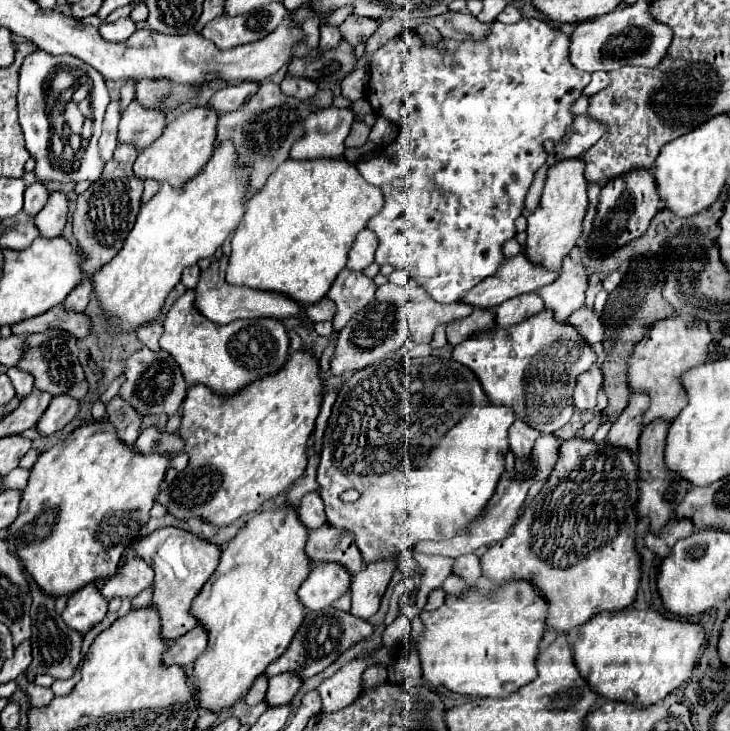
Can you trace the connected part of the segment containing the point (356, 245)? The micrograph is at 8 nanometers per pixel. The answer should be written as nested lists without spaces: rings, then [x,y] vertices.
[[[361,230],[357,234],[357,240],[353,242],[351,250],[349,250],[349,260],[347,260],[347,268],[351,272],[361,272],[365,270],[371,262],[373,262],[373,254],[375,254],[375,234],[371,230]]]

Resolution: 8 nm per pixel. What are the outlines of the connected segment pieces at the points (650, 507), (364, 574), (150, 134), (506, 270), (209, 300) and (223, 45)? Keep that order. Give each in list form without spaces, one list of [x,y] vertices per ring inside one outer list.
[[[649,424],[647,428],[643,428],[641,438],[639,438],[639,464],[637,464],[639,466],[639,504],[637,504],[637,512],[641,518],[649,518],[649,526],[655,536],[659,536],[661,528],[673,518],[677,504],[683,500],[683,496],[691,488],[691,484],[687,484],[679,476],[671,474],[665,466],[663,450],[665,450],[667,428],[669,428],[669,424]]]
[[[397,558],[373,562],[373,564],[367,564],[359,572],[359,576],[353,576],[349,614],[367,620],[379,610],[381,598],[391,580],[391,574],[395,572],[395,566],[397,566]]]
[[[135,100],[125,108],[119,122],[119,144],[131,144],[139,152],[155,142],[165,128],[163,112],[147,110],[135,104]]]
[[[519,254],[519,256],[515,256],[515,258],[503,260],[503,264],[501,264],[499,270],[495,272],[495,276],[487,276],[487,280],[481,280],[481,282],[475,284],[469,292],[461,294],[459,302],[469,304],[469,306],[475,306],[475,308],[491,310],[491,308],[499,306],[501,302],[505,302],[505,300],[509,300],[509,298],[515,298],[515,296],[519,296],[519,294],[529,294],[529,292],[535,292],[535,290],[543,288],[545,284],[551,284],[551,280],[555,280],[555,276],[559,276],[559,272],[547,272],[545,268],[531,264],[531,262],[525,258],[525,254]]]
[[[219,258],[211,262],[207,270],[201,272],[199,284],[195,288],[195,308],[211,322],[215,324],[229,324],[239,318],[287,318],[299,312],[299,304],[289,300],[287,296],[279,296],[273,292],[253,290],[245,286],[229,286],[225,282],[225,270],[227,270],[227,258]]]
[[[281,2],[267,4],[259,10],[241,14],[241,16],[219,16],[203,28],[203,36],[211,40],[219,50],[227,50],[239,44],[249,44],[255,40],[261,40],[269,32],[273,32],[283,16],[287,14],[285,6]]]

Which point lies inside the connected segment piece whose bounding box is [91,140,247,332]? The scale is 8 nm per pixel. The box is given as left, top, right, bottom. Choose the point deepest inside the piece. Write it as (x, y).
(178, 227)

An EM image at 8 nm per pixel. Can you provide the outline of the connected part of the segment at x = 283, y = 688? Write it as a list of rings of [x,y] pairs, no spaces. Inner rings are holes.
[[[295,672],[273,676],[273,678],[269,678],[269,690],[267,690],[265,702],[269,704],[269,708],[289,704],[291,698],[295,696],[295,692],[299,690],[299,686],[301,686],[301,680]]]

